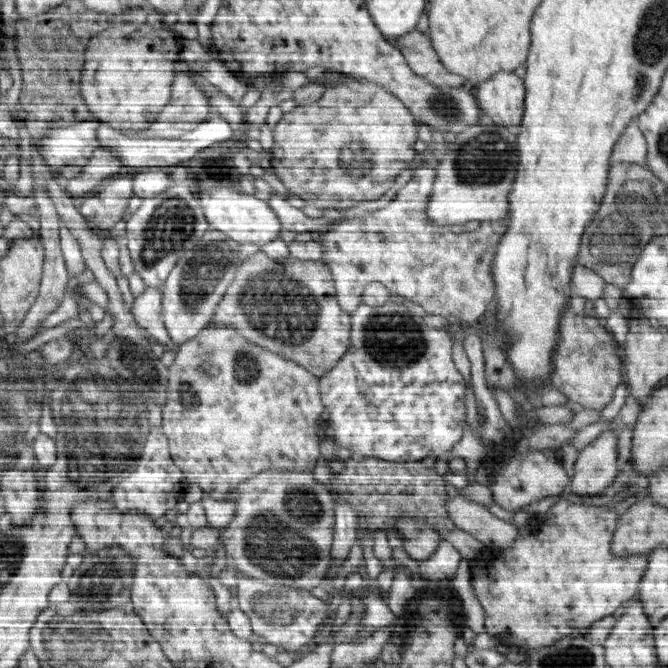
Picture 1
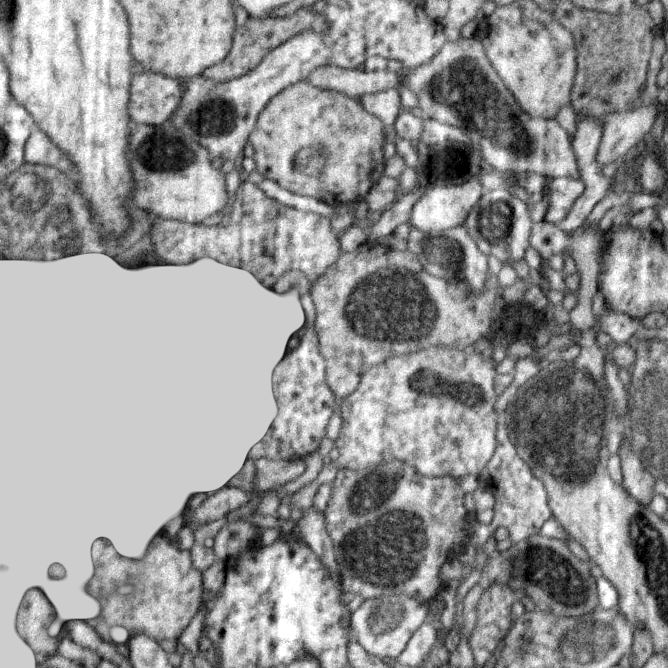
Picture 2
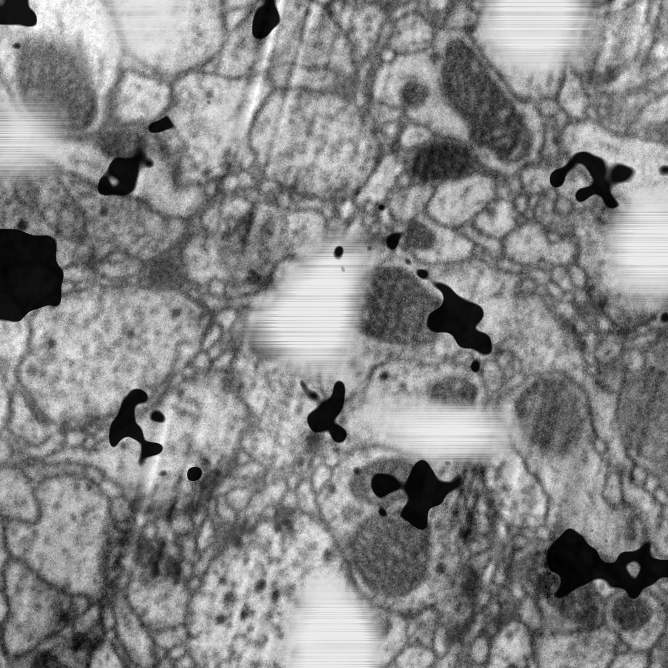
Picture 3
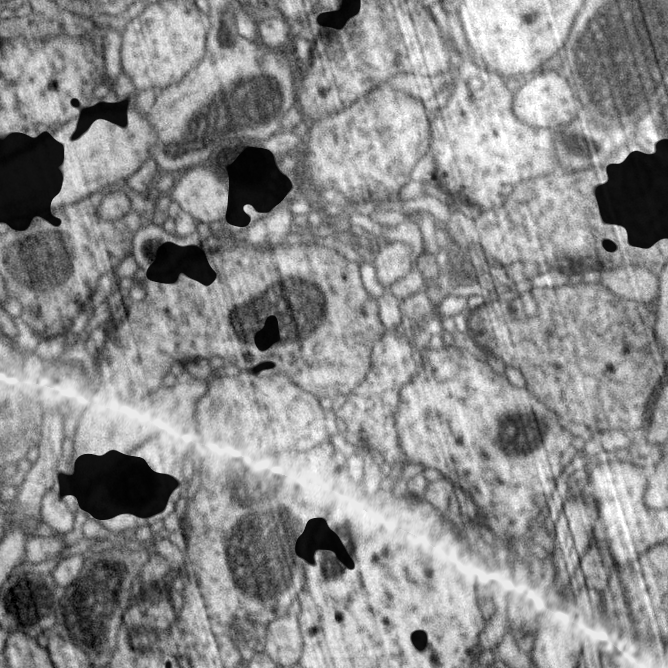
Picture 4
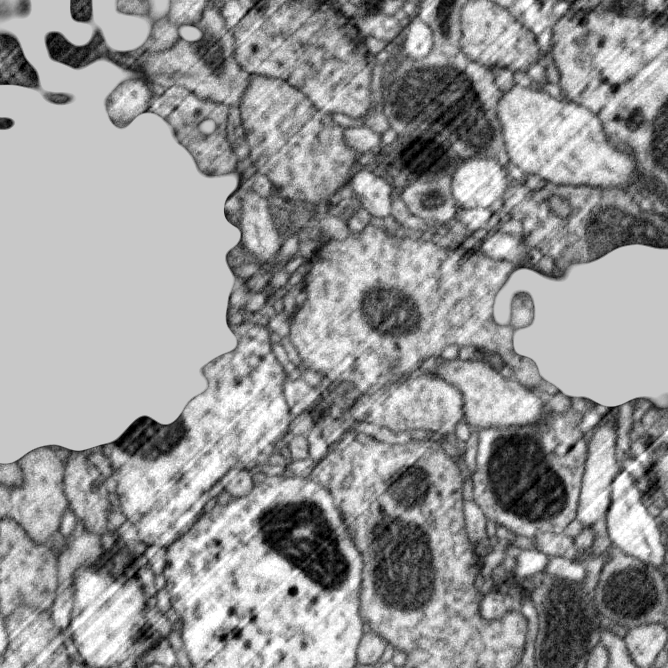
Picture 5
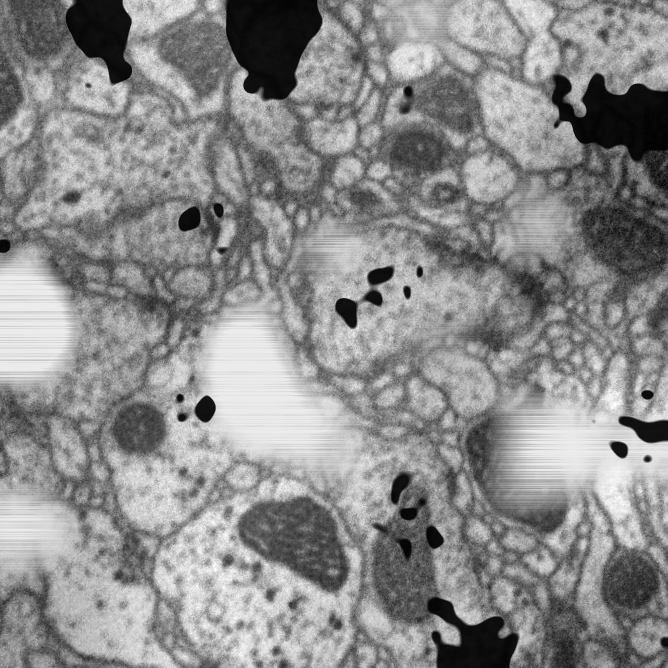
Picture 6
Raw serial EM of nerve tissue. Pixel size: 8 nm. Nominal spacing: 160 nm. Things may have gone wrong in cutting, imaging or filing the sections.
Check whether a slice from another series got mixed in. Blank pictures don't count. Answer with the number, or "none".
none

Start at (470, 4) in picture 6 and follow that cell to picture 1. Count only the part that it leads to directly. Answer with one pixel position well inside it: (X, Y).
(129, 72)

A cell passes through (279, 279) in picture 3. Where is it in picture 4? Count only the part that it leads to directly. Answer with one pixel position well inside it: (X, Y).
(395, 259)

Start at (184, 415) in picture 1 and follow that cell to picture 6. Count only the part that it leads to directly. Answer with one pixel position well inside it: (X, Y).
(427, 402)

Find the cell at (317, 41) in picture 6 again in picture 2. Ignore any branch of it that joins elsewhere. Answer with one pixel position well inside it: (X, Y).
(257, 38)

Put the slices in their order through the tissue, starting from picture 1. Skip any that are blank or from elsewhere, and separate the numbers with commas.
1, 2, 3, 4, 5, 6

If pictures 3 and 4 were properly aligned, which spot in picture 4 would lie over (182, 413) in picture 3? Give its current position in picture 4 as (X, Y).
(492, 416)

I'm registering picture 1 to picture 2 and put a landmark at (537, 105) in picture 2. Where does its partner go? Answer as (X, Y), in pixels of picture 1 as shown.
(130, 105)

